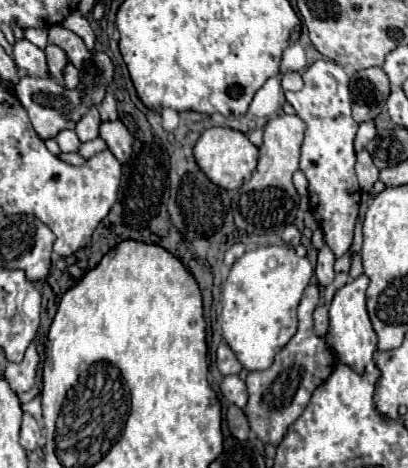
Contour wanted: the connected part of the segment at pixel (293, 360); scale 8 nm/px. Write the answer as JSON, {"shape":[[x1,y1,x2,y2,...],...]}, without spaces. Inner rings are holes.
{"shape":[[311,282,303,298,297,306,297,318,299,318,299,328,295,336,281,348,281,352,275,356,275,362,271,368,263,372,249,372,245,384,249,390,249,402,243,408,245,416,249,420,251,430,257,434,257,438,263,444,273,444,277,446,283,436,287,434,287,428,301,416,305,406,311,400,313,390,323,384,333,368,335,368,335,354,327,346,325,338,315,336,313,330,313,310,319,304,319,284]]}

